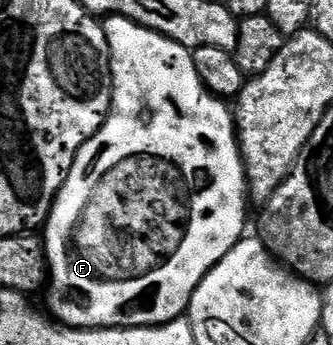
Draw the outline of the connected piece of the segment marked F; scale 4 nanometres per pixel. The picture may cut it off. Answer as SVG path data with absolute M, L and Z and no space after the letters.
M110 16L104 21L103 27L109 43L113 75L113 110L105 119L105 125L79 150L59 194L53 199L49 219L43 225L49 292L47 312L52 319L67 328L150 328L182 319L188 313L191 298L205 275L246 235L245 164L241 160L241 147L237 145L234 113L226 101L205 89L199 74L195 74L195 62L190 49L125 16Z

